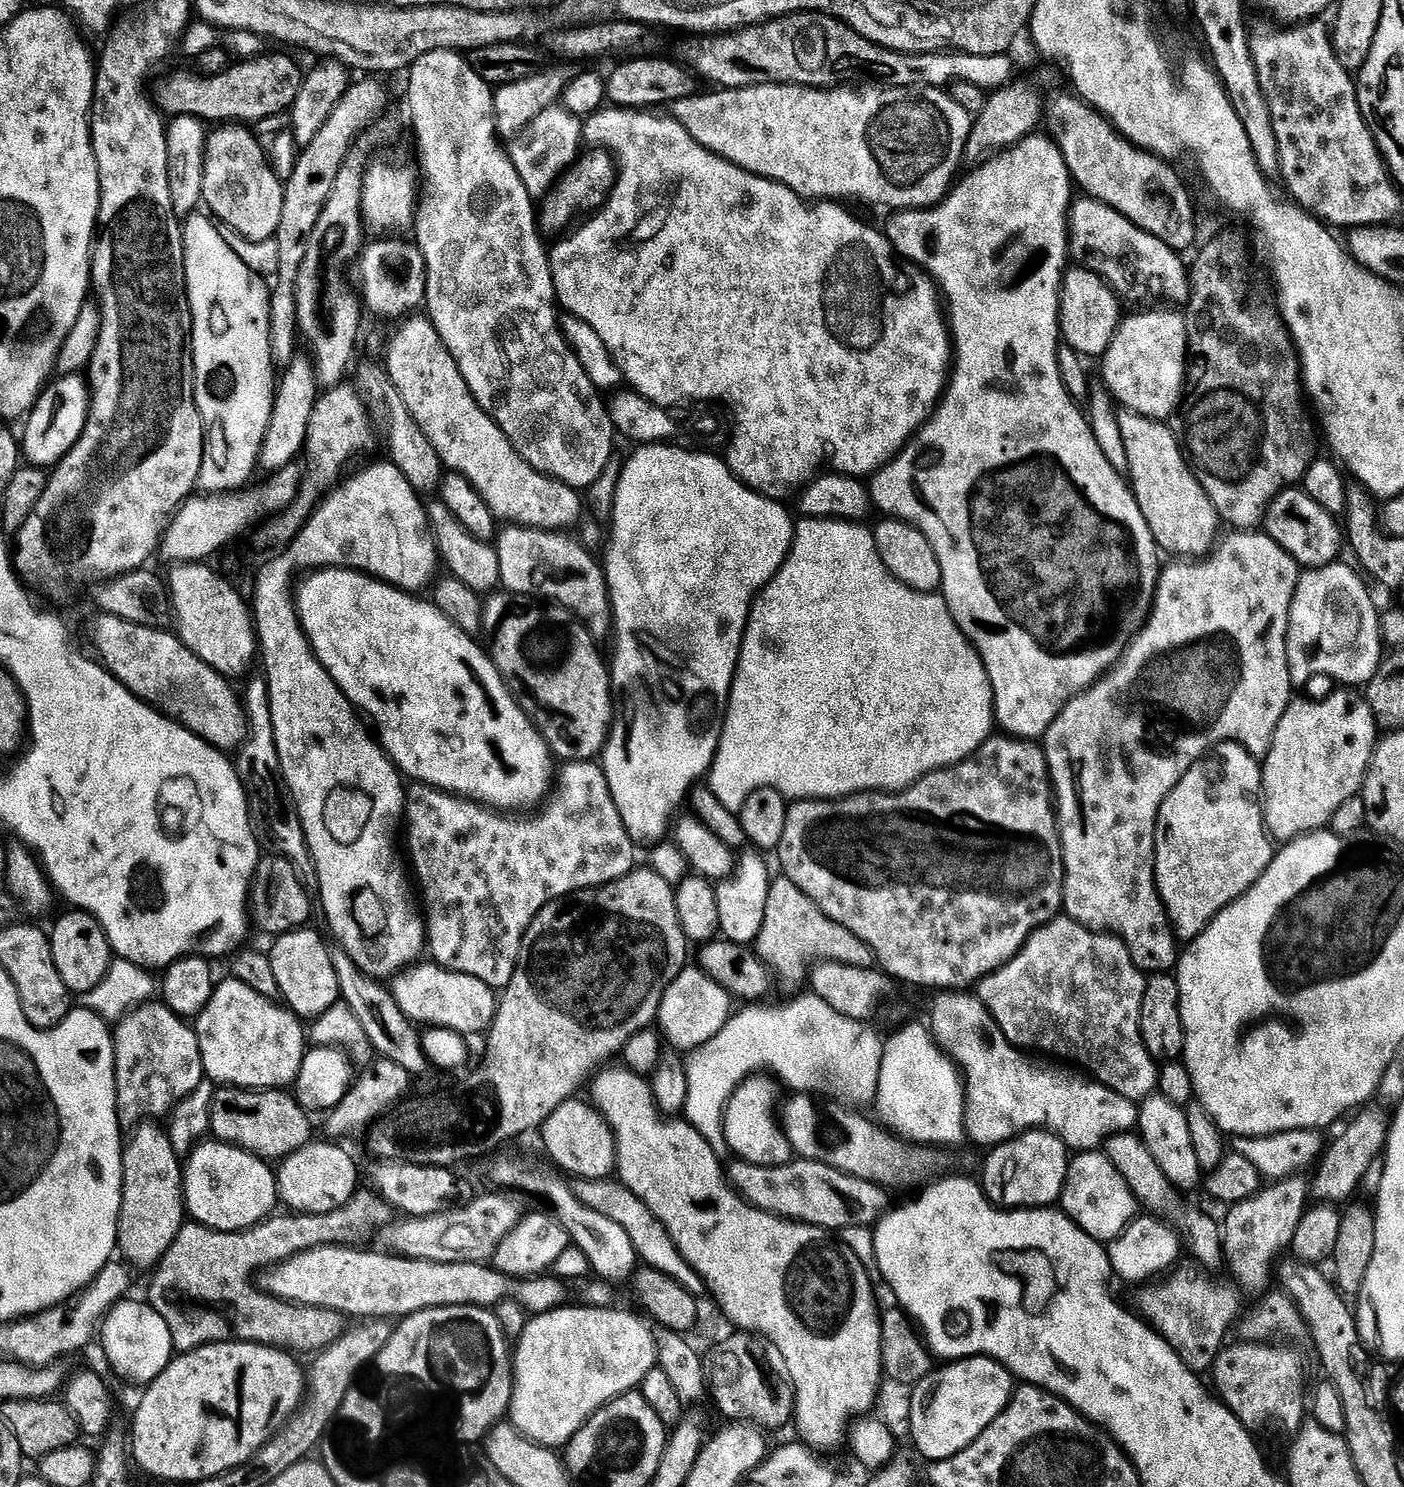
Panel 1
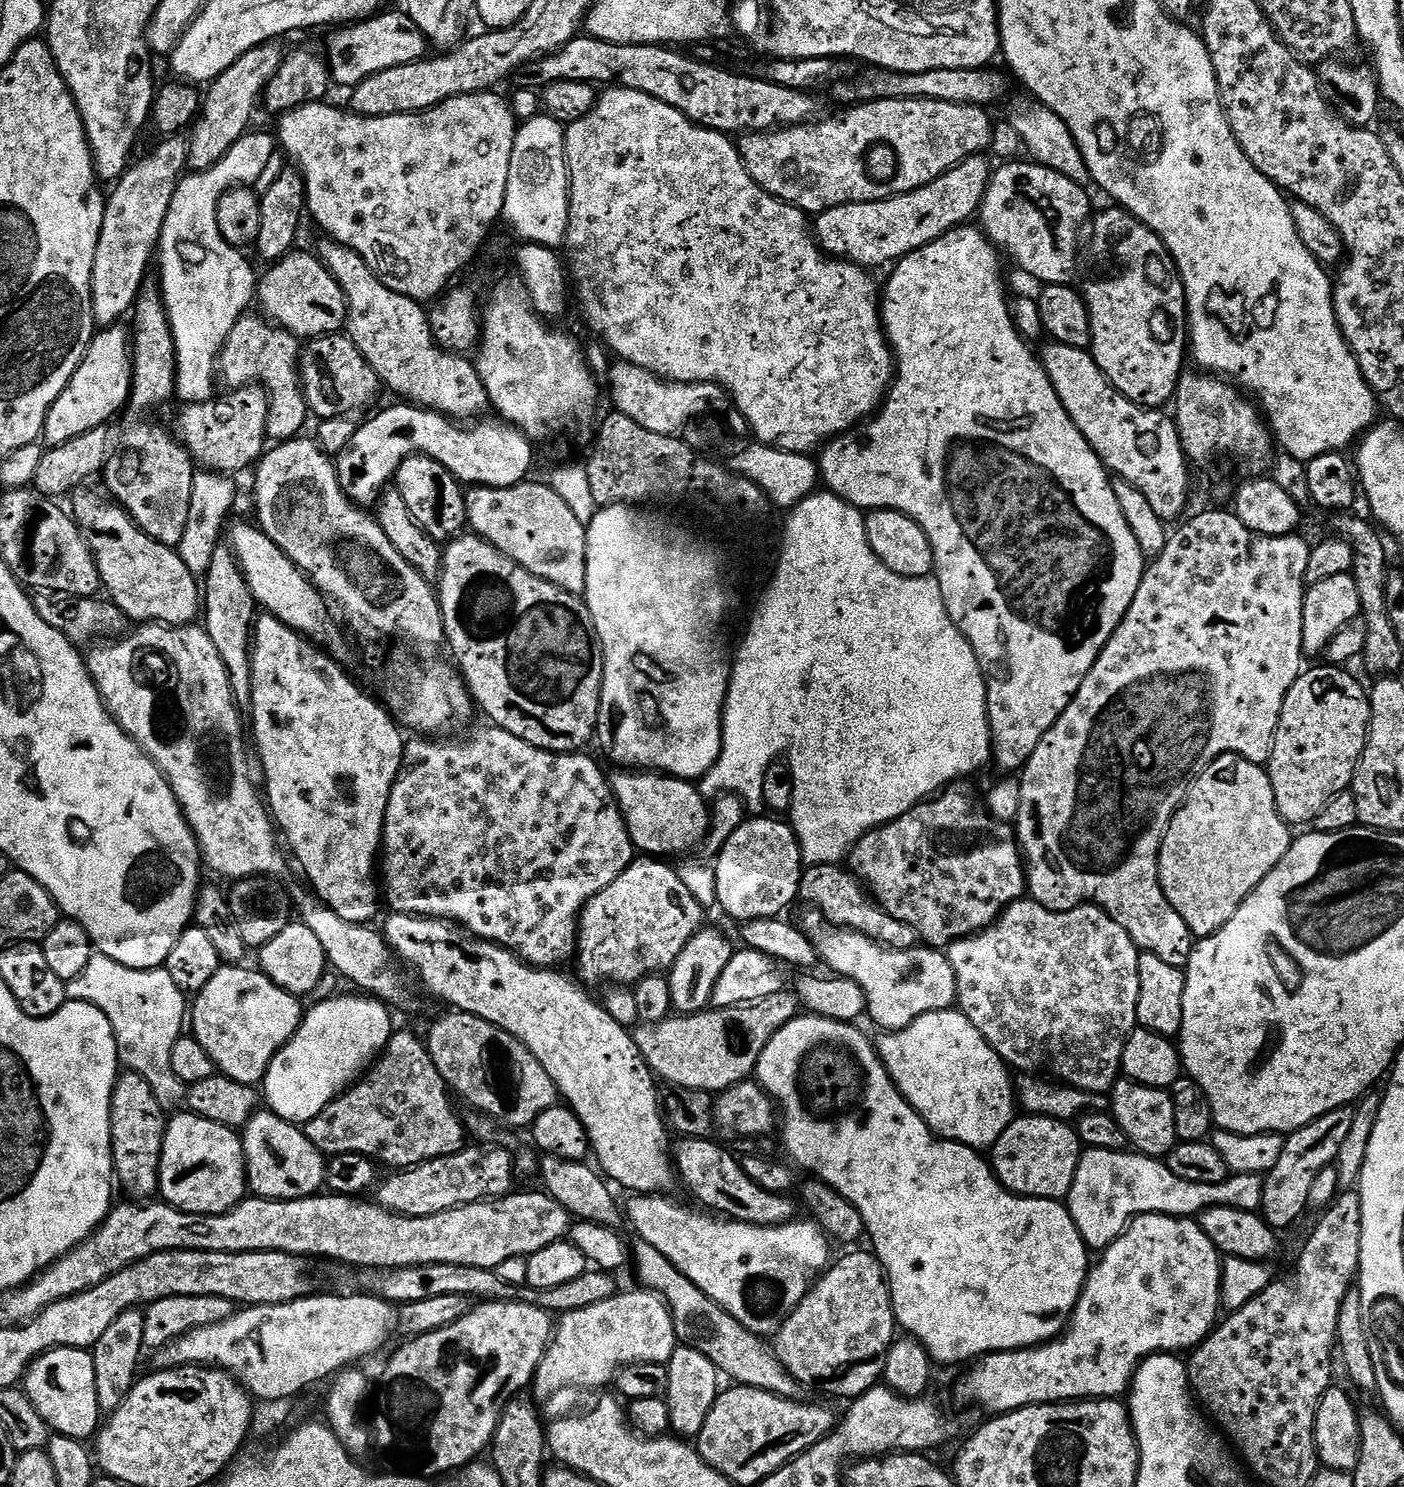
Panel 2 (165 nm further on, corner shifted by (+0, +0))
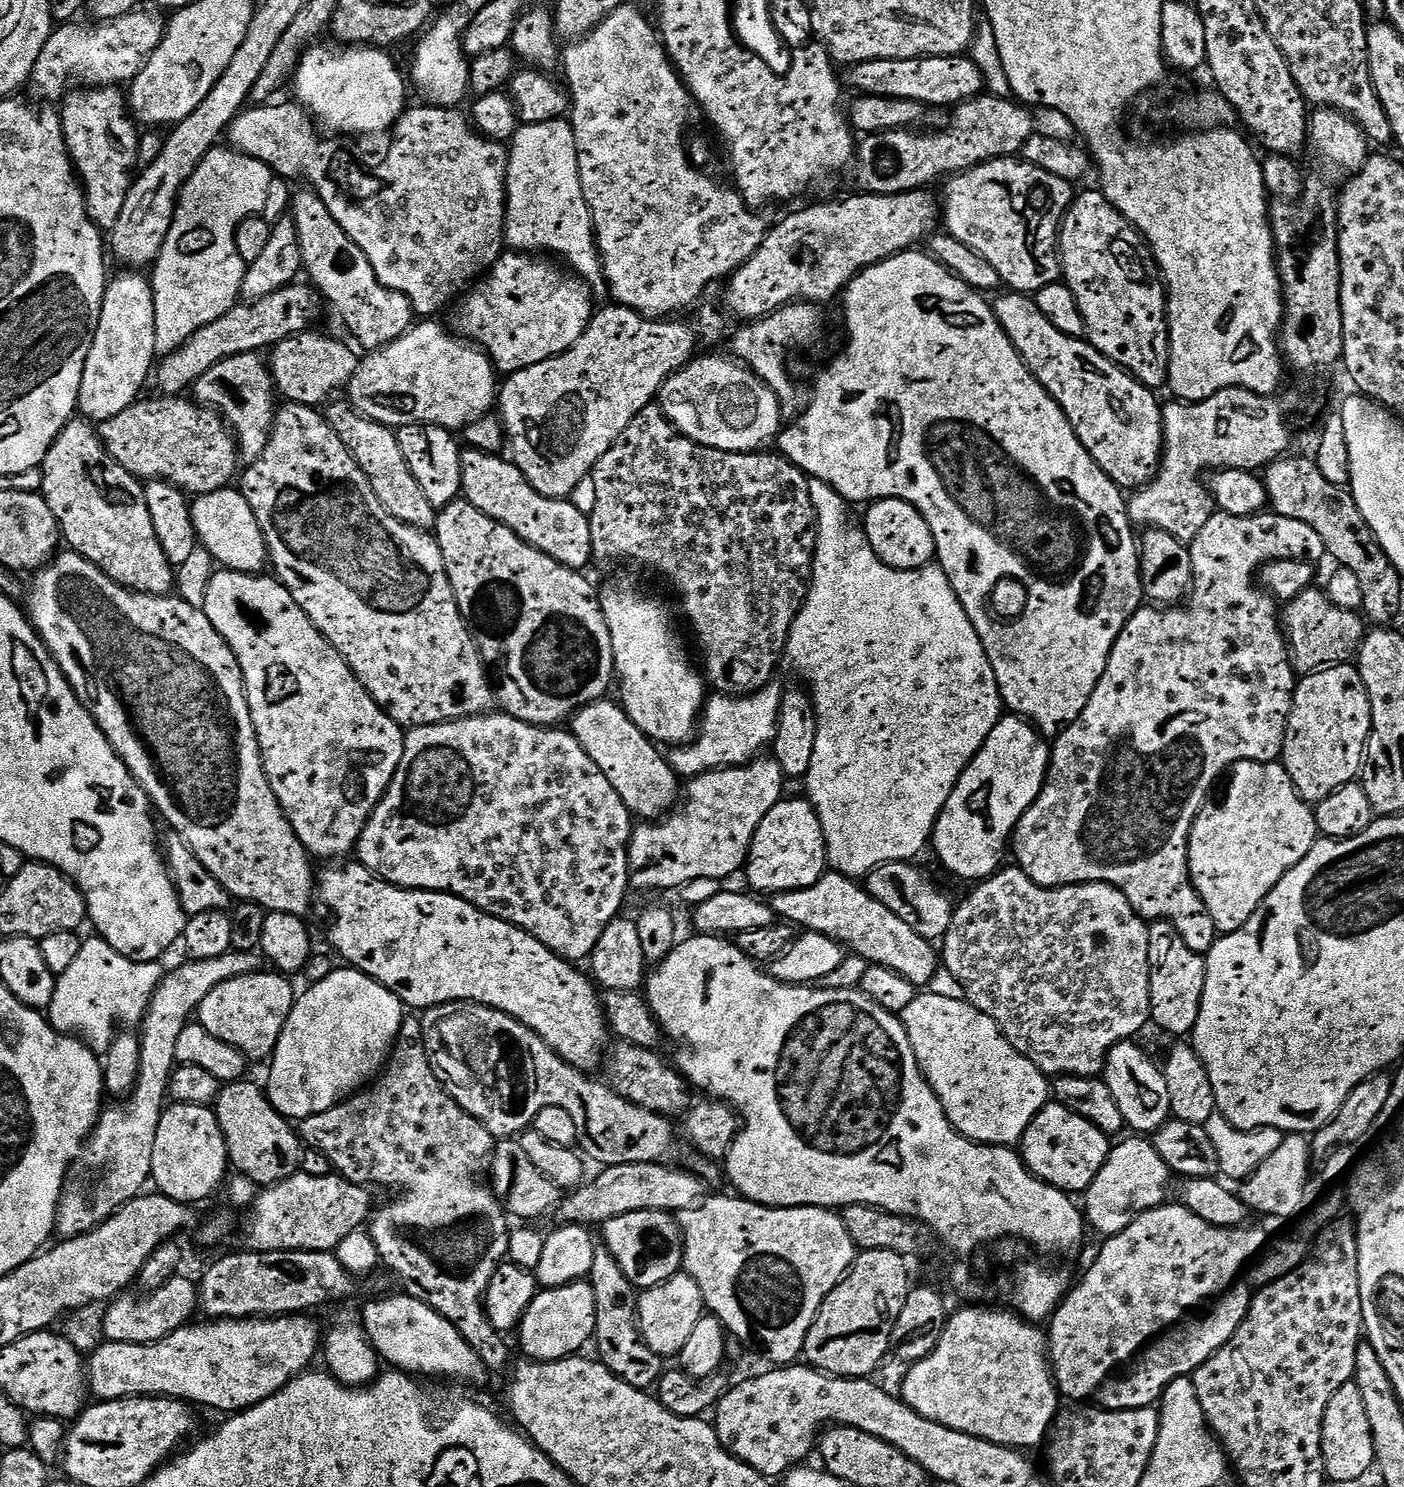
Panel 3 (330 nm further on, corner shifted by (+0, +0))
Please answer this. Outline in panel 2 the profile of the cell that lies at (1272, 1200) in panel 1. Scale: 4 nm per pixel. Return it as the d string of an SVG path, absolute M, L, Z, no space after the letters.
M1351 1107L1335 1108L1285 1139L1282 1154L1272 1171L1267 1173L1264 1186L1262 1215L1273 1229L1288 1228L1299 1222L1304 1211L1309 1211L1310 1186L1314 1186L1314 1178L1318 1178L1321 1170L1336 1163L1336 1156L1342 1150L1342 1142L1346 1142L1346 1134L1350 1134L1350 1126L1354 1126L1355 1117Z

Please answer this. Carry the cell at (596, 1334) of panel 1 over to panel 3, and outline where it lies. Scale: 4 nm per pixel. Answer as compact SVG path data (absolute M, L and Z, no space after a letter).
M677 1274L658 1286L643 1289L636 1302L640 1336L648 1344L648 1349L662 1358L679 1357L682 1346L686 1346L690 1334L694 1334L694 1326L698 1326L705 1312L702 1294L694 1280L686 1274Z

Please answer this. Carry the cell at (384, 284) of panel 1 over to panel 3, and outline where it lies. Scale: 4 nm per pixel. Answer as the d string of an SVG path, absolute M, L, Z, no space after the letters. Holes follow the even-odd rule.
M308 282L287 284L285 288L266 294L261 300L237 303L222 318L210 322L197 332L175 352L169 352L159 361L154 372L154 384L165 397L179 397L191 389L210 366L230 358L234 354L268 350L284 339L309 331L316 315L320 312L321 297ZM304 283L304 284L303 284ZM265 348L265 349L264 349ZM164 360L164 361L163 361Z

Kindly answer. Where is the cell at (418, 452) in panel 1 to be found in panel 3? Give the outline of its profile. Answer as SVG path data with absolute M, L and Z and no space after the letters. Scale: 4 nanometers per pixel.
M301 332L273 345L268 361L273 383L281 397L286 396L284 398L289 403L318 408L329 401L328 394L333 390L347 387L356 373L360 358L348 345L315 332Z

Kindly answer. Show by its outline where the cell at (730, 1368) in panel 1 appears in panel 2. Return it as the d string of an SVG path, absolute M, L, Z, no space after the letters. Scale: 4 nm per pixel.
M860 1250L849 1251L852 1253L842 1257L837 1264L835 1261L817 1279L808 1297L780 1327L780 1331L776 1333L772 1342L779 1361L789 1369L797 1381L807 1386L819 1386L826 1376L832 1376L836 1370L844 1366L850 1366L848 1378L838 1378L838 1382L832 1382L832 1388L840 1390L840 1398L844 1400L857 1398L855 1392L846 1392L846 1390L860 1388L862 1391L864 1388L868 1392L879 1383L876 1374L879 1374L880 1364L885 1364L885 1356L896 1339L894 1330L896 1331L897 1327L896 1316L892 1312L892 1289L888 1286L888 1275L884 1272L882 1262L871 1250L856 1251Z

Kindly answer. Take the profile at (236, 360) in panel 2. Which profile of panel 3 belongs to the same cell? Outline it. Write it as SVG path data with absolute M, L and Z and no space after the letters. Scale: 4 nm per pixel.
M260 352L234 354L210 366L210 370L196 380L195 392L195 402L219 413L234 433L239 459L245 465L253 464L266 450L278 411L278 391L273 383L269 361Z

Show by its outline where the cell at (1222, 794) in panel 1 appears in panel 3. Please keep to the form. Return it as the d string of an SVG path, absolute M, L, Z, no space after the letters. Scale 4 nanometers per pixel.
M1253 760L1233 764L1224 773L1214 795L1191 820L1188 830L1188 879L1220 934L1237 932L1246 926L1270 890L1274 890L1280 879L1291 868L1298 866L1306 854L1310 854L1318 839L1315 811L1297 795L1283 763L1259 764Z

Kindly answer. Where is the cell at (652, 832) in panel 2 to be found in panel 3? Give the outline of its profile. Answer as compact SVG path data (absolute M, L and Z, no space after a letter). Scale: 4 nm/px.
M615 699L596 700L581 708L570 721L570 731L582 750L590 754L598 770L606 774L606 782L618 790L618 798L622 798L633 817L644 822L656 822L677 807L682 796L682 784L676 771L665 757L664 760L660 757L661 749L634 726Z

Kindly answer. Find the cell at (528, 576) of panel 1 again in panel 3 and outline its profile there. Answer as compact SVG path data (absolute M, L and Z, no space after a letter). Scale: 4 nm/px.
M468 450L461 455L463 499L469 500L475 508L482 510L499 524L516 532L518 538L537 548L566 568L587 569L588 560L593 559L592 535L589 513L584 512L571 499L555 500L543 496L518 470L511 459L490 452Z

